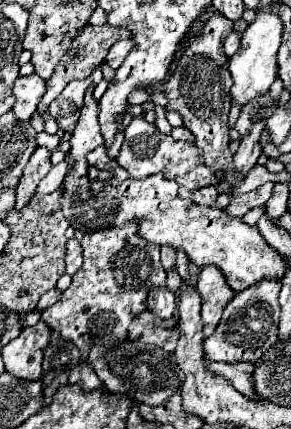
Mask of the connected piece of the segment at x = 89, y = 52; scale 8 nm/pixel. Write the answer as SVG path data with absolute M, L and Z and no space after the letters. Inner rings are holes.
M87 24L87 26L79 32L79 36L75 38L71 50L67 52L67 58L63 58L63 62L59 62L59 66L55 68L55 74L47 80L47 92L43 94L43 98L41 98L39 106L37 106L37 112L41 114L41 118L43 118L43 122L45 122L45 132L47 132L47 134L55 134L55 132L57 132L55 120L47 114L47 108L49 108L49 104L53 102L53 98L57 98L57 96L61 94L61 90L63 90L71 80L87 78L87 76L93 72L95 66L103 64L107 50L109 50L117 40L125 40L125 38L131 38L131 32L129 32L127 28L119 30L119 28L113 28L113 26L109 26L109 24L103 24L103 26Z

